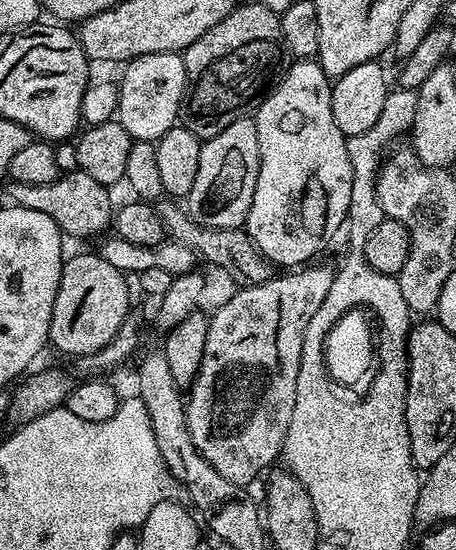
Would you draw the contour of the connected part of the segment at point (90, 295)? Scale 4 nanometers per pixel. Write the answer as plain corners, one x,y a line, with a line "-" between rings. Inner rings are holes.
99,253
76,254
67,259
58,280
58,296
54,296
54,312
50,320
48,341
64,354
79,356
106,348
110,340
130,317
128,282
124,271
106,264

